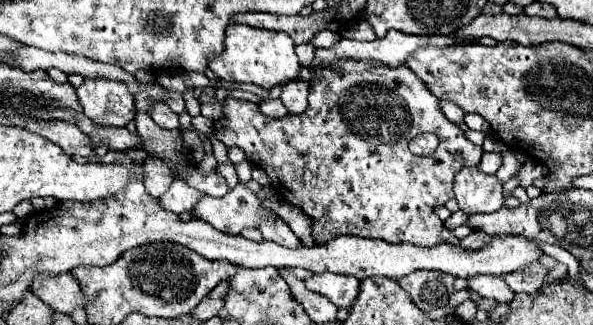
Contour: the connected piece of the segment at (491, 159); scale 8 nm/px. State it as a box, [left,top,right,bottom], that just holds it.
[479,153,501,175]

